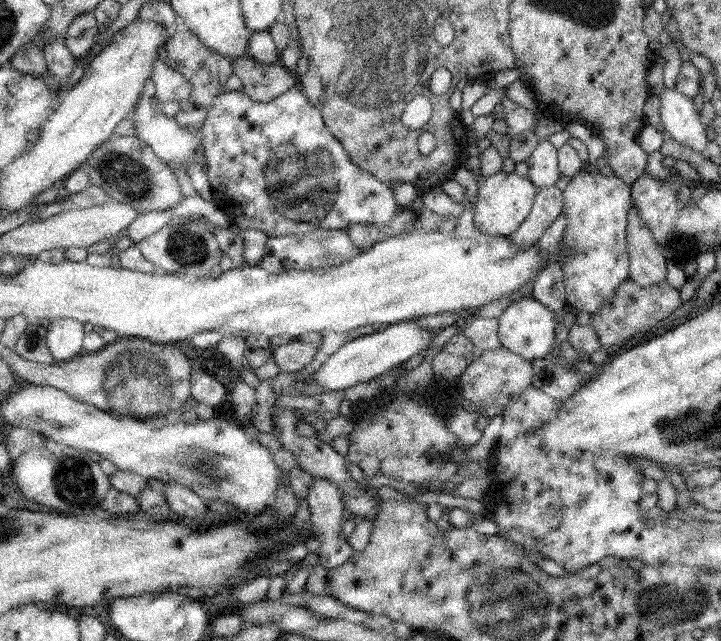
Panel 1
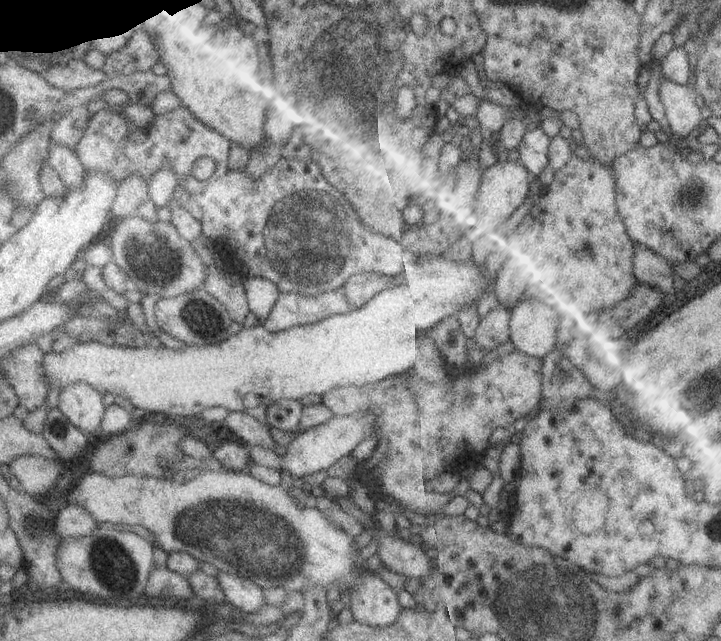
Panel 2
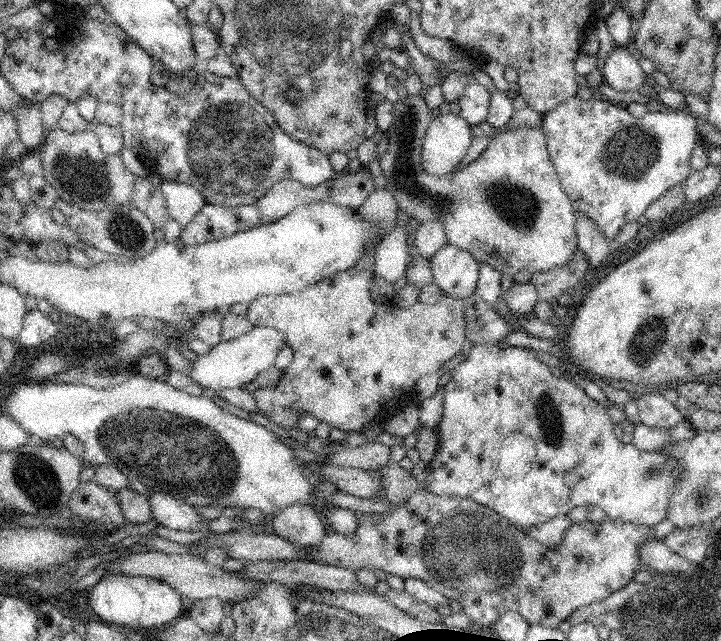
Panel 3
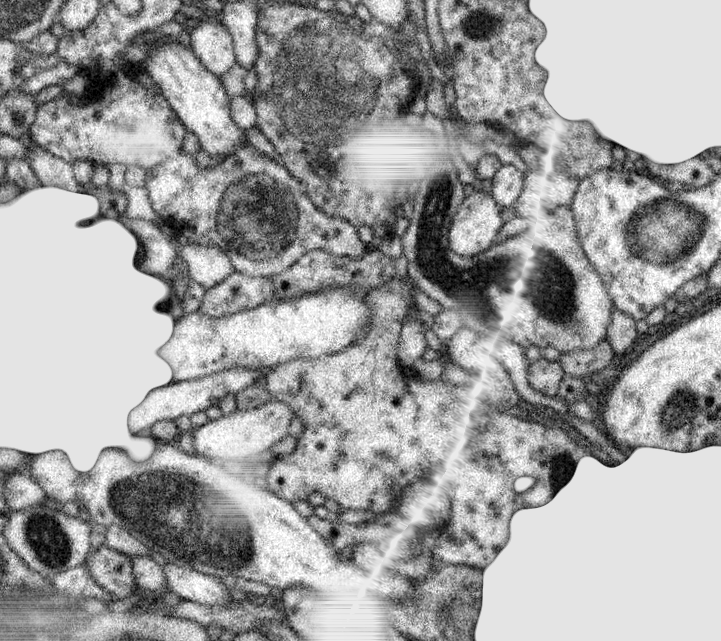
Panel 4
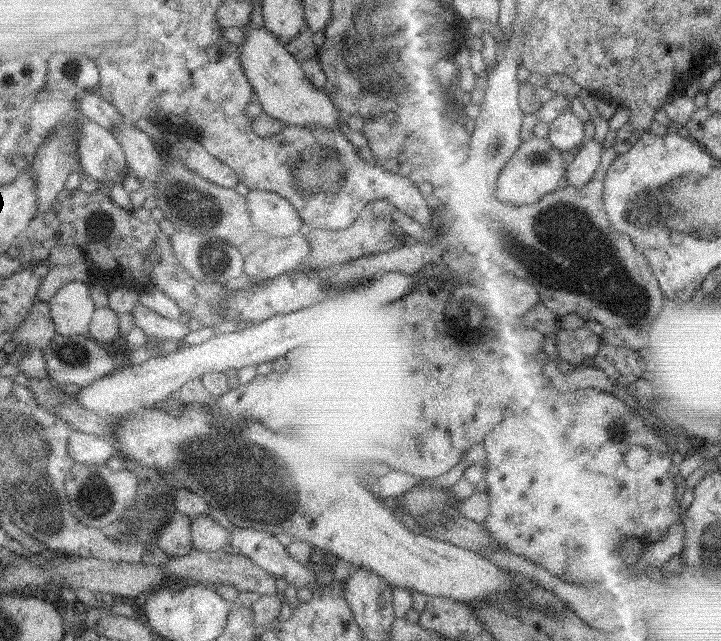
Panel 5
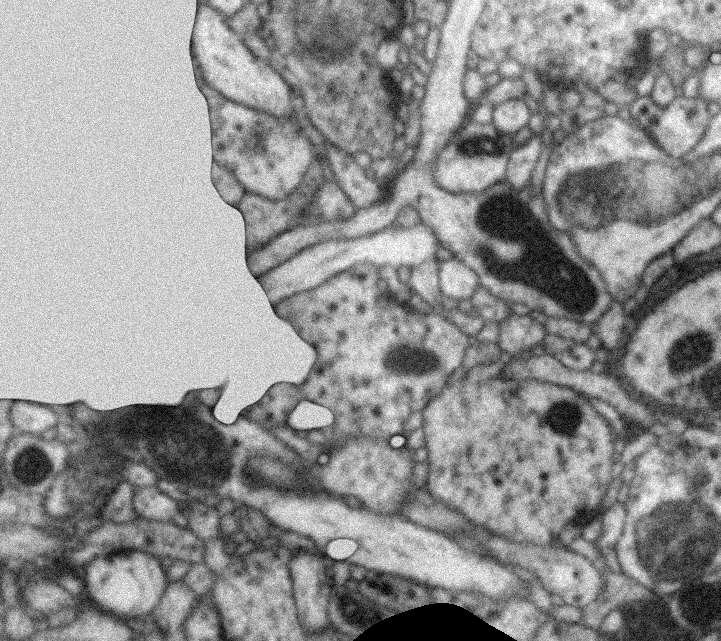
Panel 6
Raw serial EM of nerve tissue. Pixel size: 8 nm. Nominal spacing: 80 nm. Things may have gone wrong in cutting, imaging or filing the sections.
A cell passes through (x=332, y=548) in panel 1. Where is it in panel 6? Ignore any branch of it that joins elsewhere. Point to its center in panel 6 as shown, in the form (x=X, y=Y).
(x=313, y=587)

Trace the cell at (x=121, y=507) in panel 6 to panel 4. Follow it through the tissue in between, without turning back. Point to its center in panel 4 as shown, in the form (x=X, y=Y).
(x=116, y=572)

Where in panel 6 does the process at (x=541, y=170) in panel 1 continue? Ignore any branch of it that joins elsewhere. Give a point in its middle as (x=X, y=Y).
(x=509, y=116)

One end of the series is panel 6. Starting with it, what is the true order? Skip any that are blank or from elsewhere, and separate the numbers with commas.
6, 5, 4, 3, 2, 1

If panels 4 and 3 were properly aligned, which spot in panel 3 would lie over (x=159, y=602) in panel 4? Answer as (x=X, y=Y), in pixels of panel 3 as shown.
(x=155, y=539)

